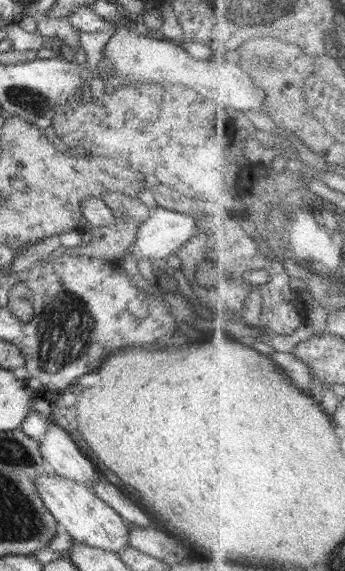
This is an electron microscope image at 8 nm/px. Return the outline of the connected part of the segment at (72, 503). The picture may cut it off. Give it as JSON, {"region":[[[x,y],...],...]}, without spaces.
{"region":[[[56,473],[40,475],[35,481],[36,492],[40,495],[44,506],[74,540],[108,552],[118,552],[129,545],[130,523],[96,496],[88,485],[78,484]]]}

